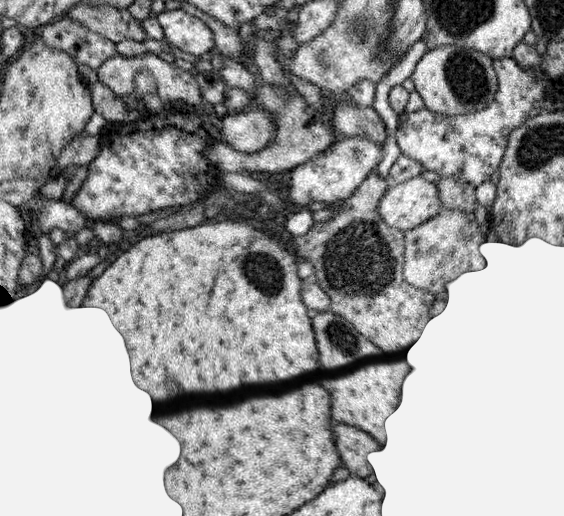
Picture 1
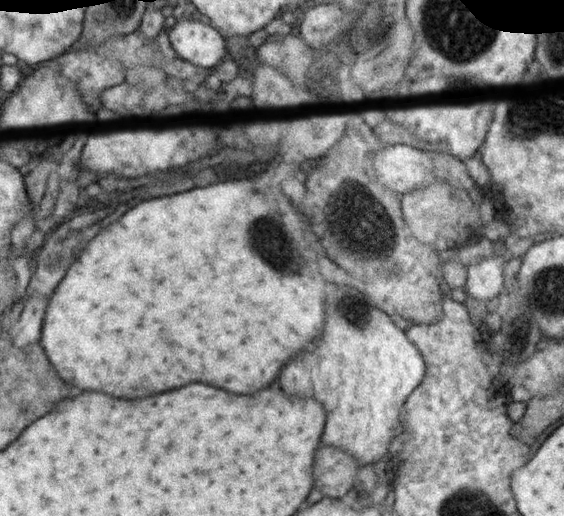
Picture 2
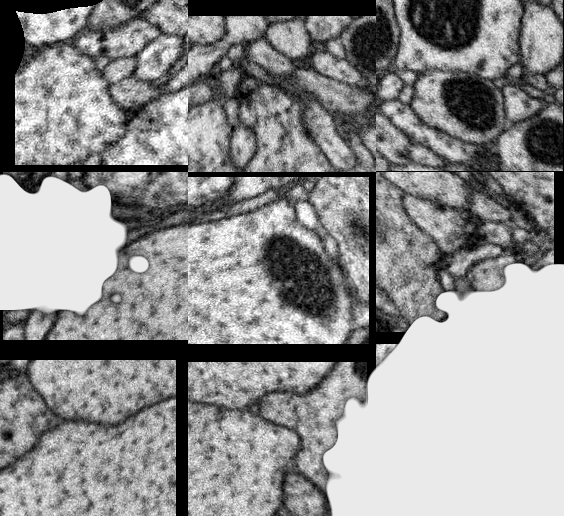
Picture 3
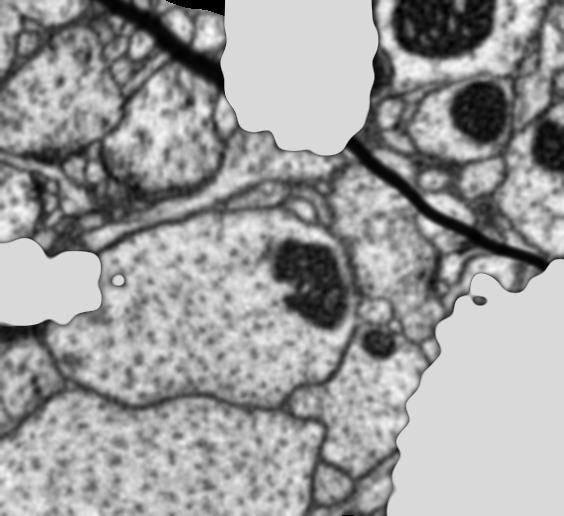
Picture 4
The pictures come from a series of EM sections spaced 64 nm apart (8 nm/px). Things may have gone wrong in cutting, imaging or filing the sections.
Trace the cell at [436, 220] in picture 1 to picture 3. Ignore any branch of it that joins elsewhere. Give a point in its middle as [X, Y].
[450, 227]

